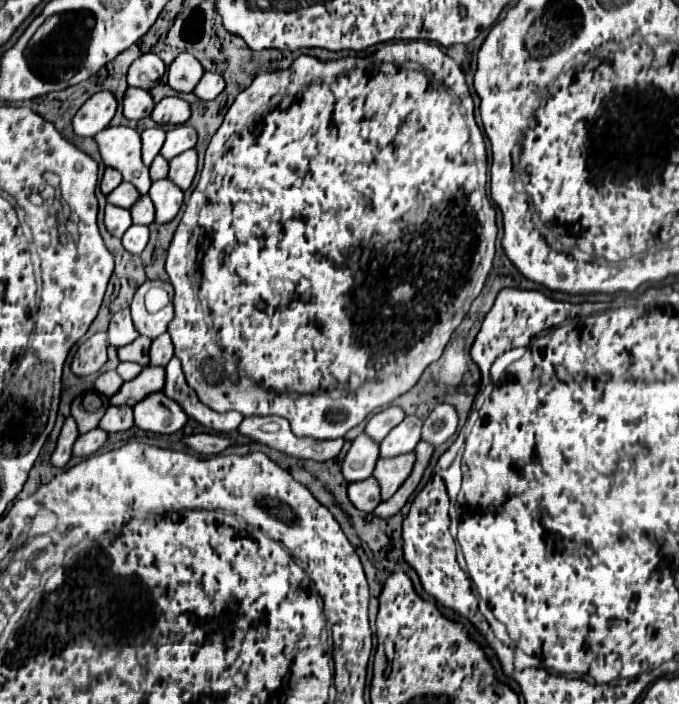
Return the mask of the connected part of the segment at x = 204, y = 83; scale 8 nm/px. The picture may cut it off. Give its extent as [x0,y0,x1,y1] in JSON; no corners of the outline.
[193,72,225,100]

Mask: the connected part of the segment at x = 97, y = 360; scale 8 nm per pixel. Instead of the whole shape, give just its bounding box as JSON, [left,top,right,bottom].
[71,332,107,376]

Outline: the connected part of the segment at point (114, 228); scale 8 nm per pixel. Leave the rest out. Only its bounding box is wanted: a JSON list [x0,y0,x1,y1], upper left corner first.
[105,204,133,238]

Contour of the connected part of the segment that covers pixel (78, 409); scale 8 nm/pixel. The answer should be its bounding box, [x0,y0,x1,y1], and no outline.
[71,396,105,434]

